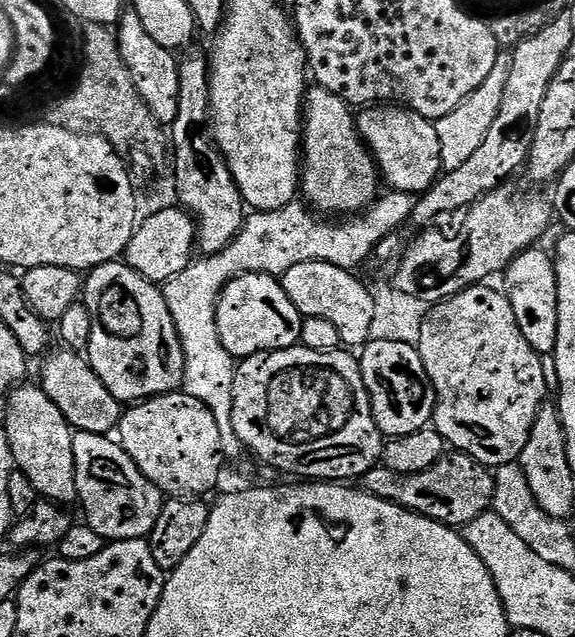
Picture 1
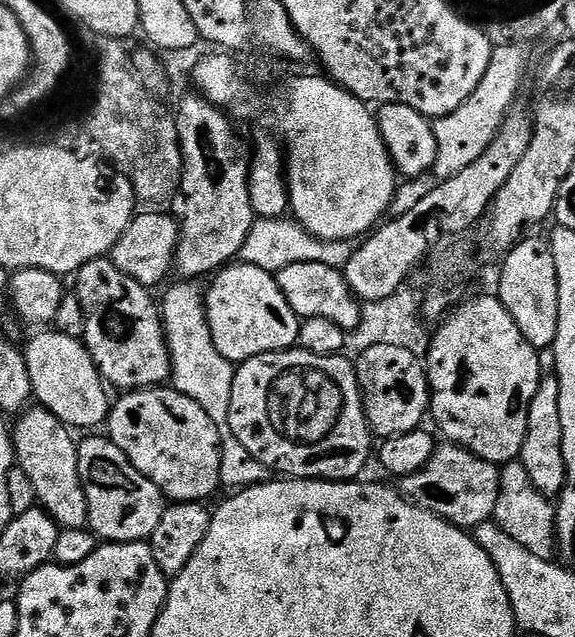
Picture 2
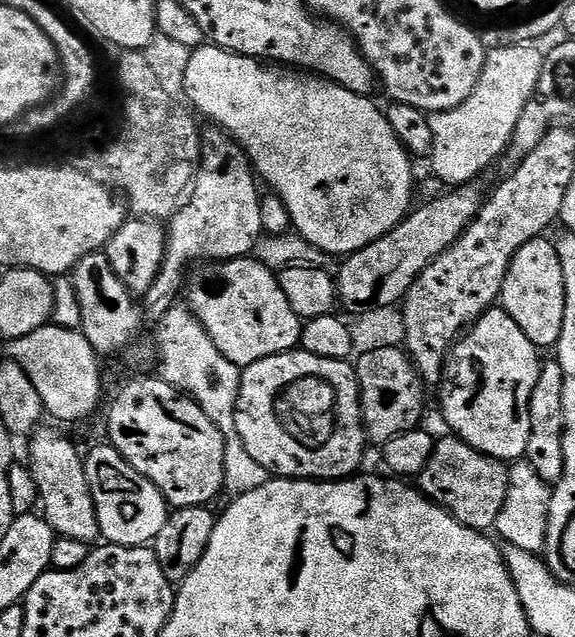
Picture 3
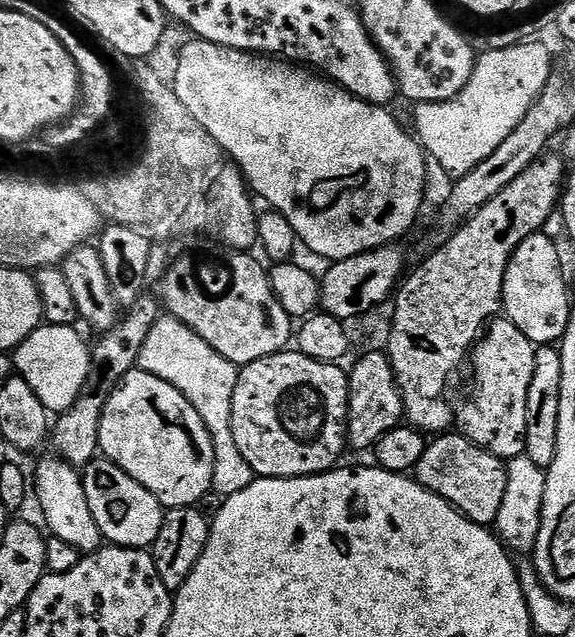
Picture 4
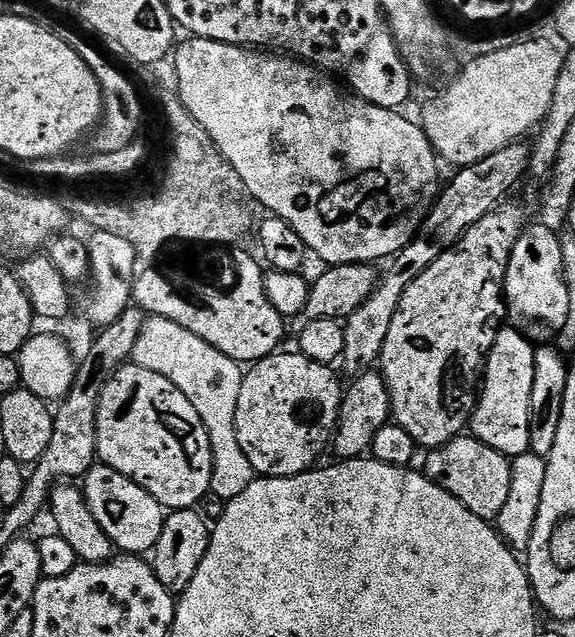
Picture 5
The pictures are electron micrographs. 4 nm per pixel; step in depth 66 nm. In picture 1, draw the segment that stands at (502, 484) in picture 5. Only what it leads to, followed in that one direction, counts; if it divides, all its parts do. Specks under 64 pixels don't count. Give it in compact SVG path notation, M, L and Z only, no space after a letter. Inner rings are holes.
M455 450L445 451L443 456L418 474L398 474L383 466L372 468L362 477L363 491L382 498L394 506L416 512L447 528L463 529L483 512L489 511L494 498L494 472L482 462L470 458L470 454Z

